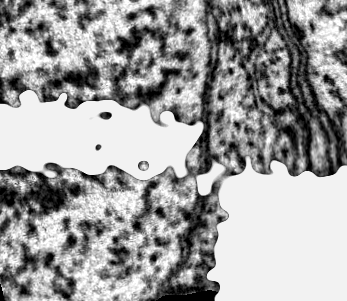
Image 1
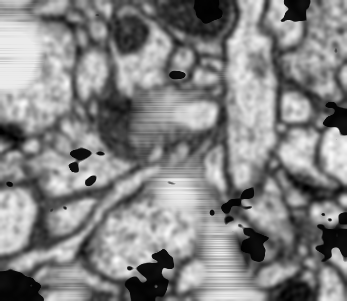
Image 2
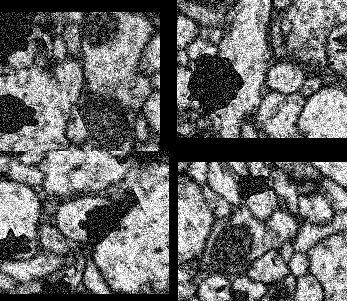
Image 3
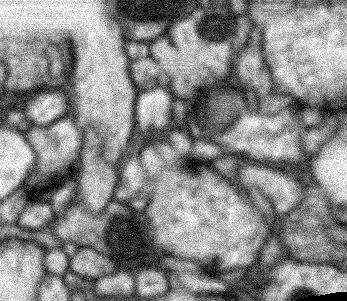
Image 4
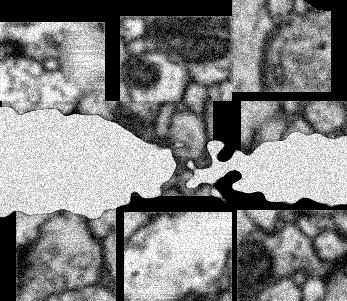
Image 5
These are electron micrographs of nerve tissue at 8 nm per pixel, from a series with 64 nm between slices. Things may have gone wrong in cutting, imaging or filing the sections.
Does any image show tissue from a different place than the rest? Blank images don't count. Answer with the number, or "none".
1

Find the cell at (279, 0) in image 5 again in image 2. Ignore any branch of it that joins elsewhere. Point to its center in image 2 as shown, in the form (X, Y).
(289, 30)

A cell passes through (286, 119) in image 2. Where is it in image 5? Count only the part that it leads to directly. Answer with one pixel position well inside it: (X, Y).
(325, 115)

